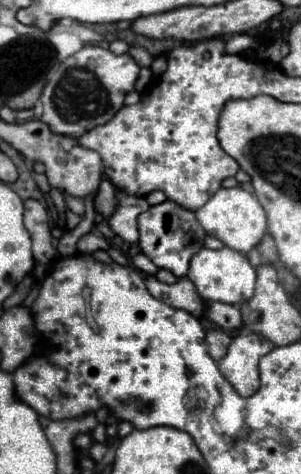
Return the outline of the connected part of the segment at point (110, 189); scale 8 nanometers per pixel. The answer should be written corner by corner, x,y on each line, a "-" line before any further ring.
108,179
100,181
98,193
96,193
96,211
102,213
104,217
110,217
112,211
114,211
114,207
116,207
114,191
116,191
116,187

